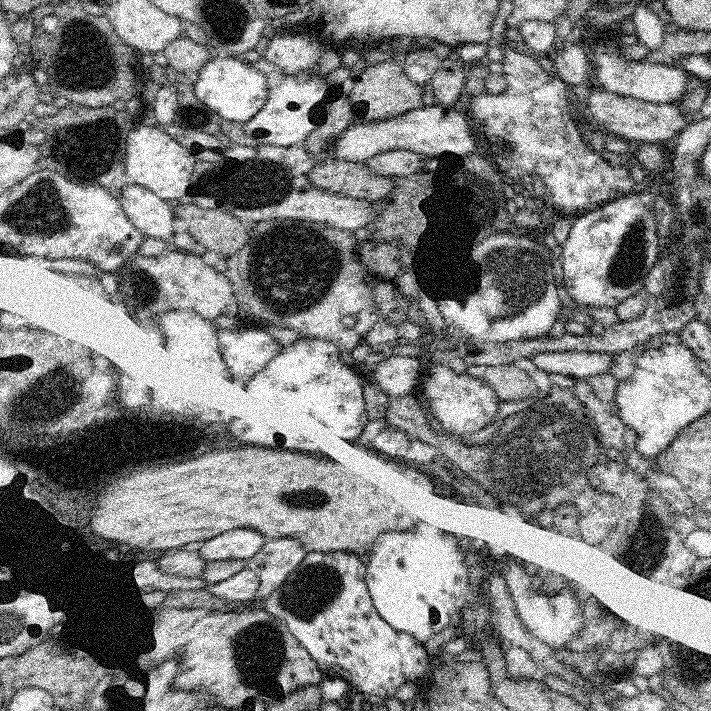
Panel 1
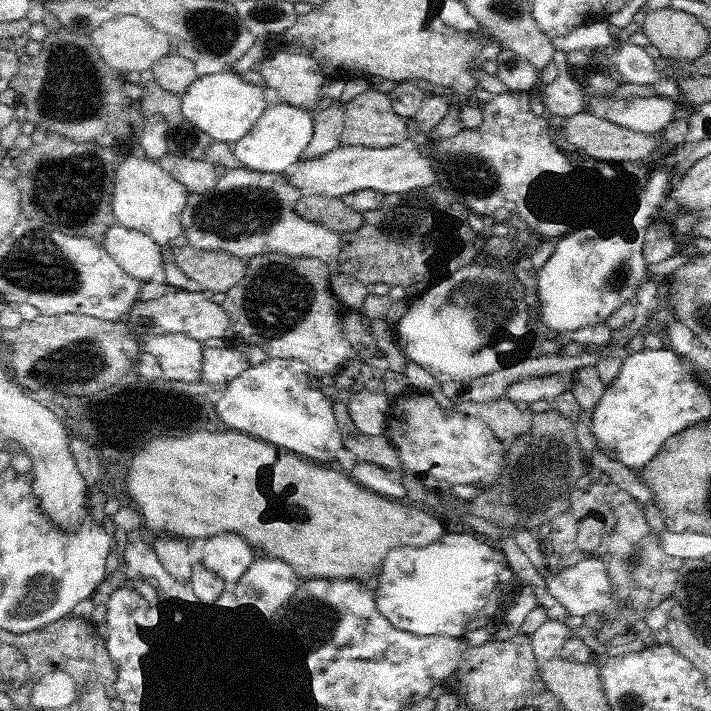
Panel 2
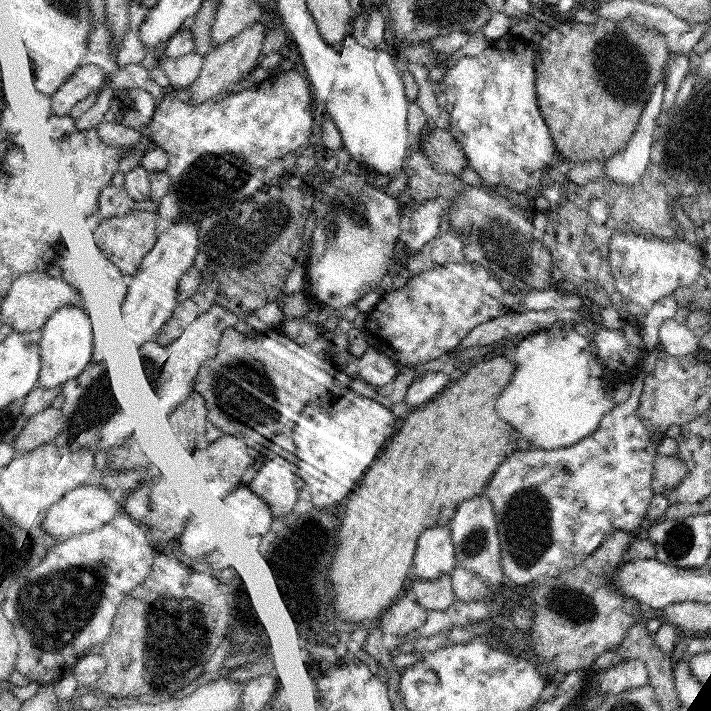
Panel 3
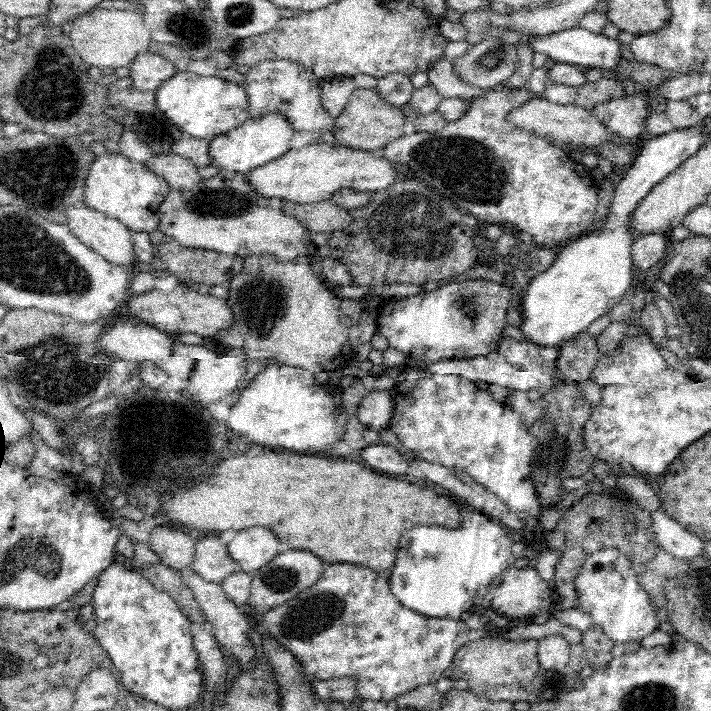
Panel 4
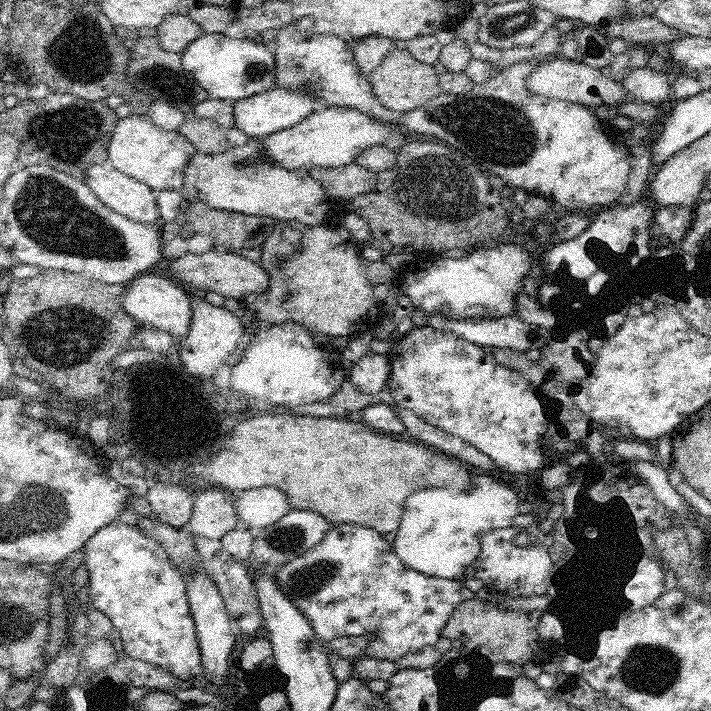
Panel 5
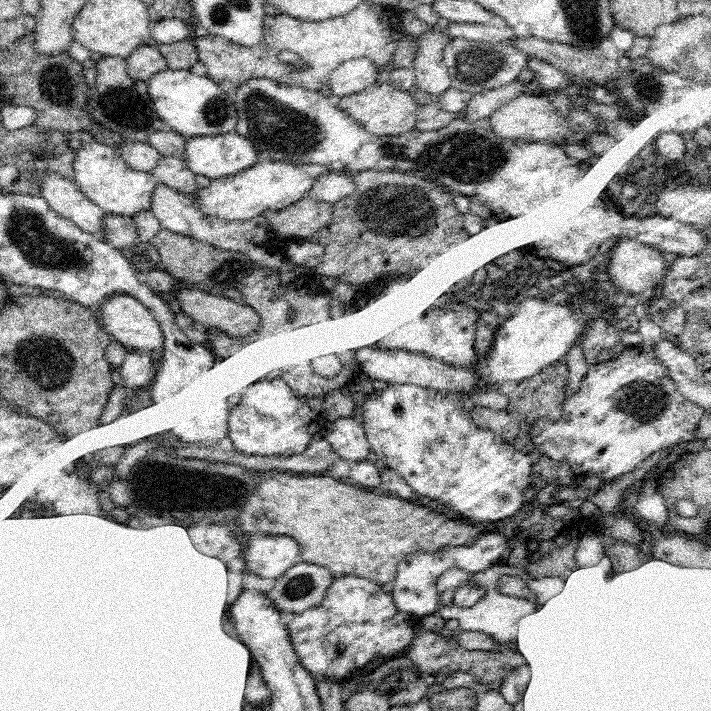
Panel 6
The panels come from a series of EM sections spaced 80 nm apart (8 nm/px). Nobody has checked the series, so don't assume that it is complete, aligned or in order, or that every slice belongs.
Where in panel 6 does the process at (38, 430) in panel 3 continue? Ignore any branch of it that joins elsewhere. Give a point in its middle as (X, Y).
(175, 174)

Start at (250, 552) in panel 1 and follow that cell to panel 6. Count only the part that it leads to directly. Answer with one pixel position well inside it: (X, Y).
(270, 558)

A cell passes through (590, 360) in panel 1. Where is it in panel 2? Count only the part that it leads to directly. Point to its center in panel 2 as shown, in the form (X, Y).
(527, 390)

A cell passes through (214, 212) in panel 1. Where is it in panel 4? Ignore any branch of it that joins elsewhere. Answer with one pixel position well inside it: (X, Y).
(192, 266)

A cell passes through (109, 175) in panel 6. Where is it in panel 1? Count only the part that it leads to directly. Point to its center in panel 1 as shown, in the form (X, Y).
(155, 161)

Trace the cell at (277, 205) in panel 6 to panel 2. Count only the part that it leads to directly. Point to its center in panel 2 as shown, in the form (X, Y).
(340, 172)

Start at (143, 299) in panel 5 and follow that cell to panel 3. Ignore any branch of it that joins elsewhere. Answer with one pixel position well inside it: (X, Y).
(244, 514)

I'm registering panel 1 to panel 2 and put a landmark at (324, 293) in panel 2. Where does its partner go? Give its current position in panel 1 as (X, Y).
(345, 261)

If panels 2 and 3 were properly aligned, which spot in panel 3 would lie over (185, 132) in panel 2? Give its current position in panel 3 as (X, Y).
(3, 414)

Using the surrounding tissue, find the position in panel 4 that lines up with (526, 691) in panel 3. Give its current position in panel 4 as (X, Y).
(171, 693)

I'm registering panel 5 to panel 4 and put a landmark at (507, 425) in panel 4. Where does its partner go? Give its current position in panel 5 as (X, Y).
(510, 387)

